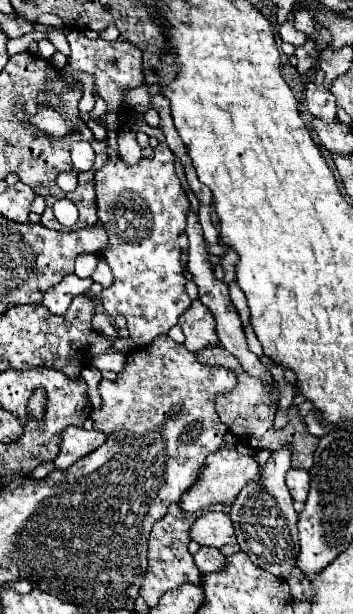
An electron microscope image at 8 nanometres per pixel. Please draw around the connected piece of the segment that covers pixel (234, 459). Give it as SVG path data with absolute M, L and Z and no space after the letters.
M226 447L218 449L216 453L208 455L206 461L208 463L206 463L204 471L200 473L196 485L192 489L188 489L180 499L182 509L188 511L188 513L194 513L194 511L198 511L202 507L210 507L210 505L216 505L216 503L232 505L244 485L248 485L250 481L260 479L260 467L258 467L256 459L250 457L250 455L242 455L236 449L226 449Z

